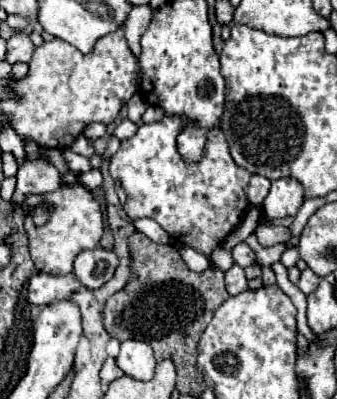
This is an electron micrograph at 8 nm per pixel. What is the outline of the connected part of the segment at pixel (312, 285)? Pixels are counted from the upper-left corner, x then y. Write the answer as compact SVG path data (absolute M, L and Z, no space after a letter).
M307 268L307 270L303 270L303 272L301 272L301 280L299 280L299 284L297 284L297 286L299 286L299 290L301 290L301 292L311 294L311 292L319 286L319 280L321 280L321 278L319 278L313 270L309 270L309 268Z

